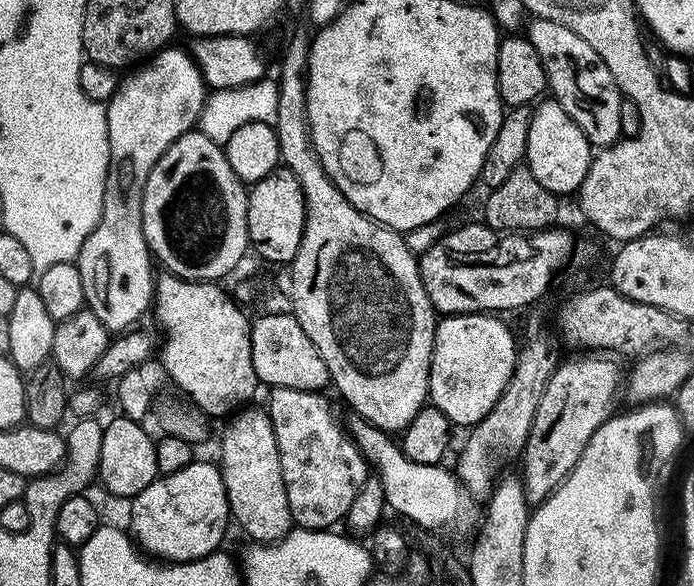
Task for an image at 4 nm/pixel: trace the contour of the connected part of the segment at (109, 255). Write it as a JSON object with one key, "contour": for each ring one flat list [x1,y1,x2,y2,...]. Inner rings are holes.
{"contour":[[177,46,160,49,150,62,135,70,129,71,128,76,119,81,119,88,112,99,106,104,106,125,108,141,110,142,110,162,104,174,104,213,94,231,86,238,78,260,86,267,86,288,89,293,96,295,94,310,101,322,107,326,109,333,123,334,136,324,144,315,149,315,154,304,157,277,152,276,154,257,150,241,144,234,142,222,142,198,146,190,146,178,150,178,150,170,166,154,168,147,182,134,193,131,200,119,200,112,210,92,206,87,204,75,200,67,187,51]]}

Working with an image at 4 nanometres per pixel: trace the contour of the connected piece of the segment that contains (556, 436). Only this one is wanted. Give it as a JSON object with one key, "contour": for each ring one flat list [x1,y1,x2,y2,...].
{"contour":[[572,354,569,360,561,359,552,372,550,382,546,382,546,390,542,398,538,398,538,410,534,414,534,422,530,426,530,434,522,449,524,456,524,493,530,506,541,504,554,490,558,490,561,482,574,470,578,458,586,450,586,446,594,438,594,434,608,421,608,417,617,411,616,395,622,392,622,372,615,364,615,359,604,354]]}

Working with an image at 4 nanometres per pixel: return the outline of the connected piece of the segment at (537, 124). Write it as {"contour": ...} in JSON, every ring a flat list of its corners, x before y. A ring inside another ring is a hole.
{"contour":[[544,98,535,105,530,122,530,134,526,142,526,167,546,186,546,190,557,194,575,193,586,178,588,167,594,155,586,134,578,130,574,118,562,110,562,106,554,98]]}

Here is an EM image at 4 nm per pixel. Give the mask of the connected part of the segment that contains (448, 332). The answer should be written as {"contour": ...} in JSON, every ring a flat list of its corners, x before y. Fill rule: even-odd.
{"contour":[[496,314,444,316,437,323,428,375,428,400,454,426,475,426,494,410,512,380,518,340]]}

